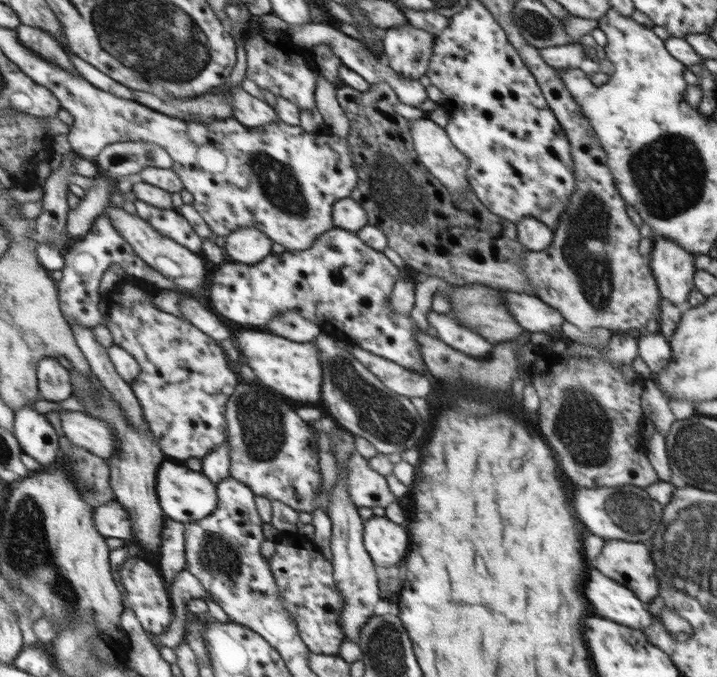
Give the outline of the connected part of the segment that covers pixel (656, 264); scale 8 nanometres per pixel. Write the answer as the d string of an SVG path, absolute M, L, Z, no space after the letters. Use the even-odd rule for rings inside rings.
M655 238L650 257L659 289L666 300L680 308L688 307L689 294L696 287L696 255L672 239Z

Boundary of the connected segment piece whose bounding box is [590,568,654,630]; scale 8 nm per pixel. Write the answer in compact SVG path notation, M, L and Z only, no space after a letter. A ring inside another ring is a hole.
M596 568L590 570L590 574L594 574L594 578L590 578L590 602L594 602L596 616L636 630L648 629L654 624L654 618L634 592L606 578Z

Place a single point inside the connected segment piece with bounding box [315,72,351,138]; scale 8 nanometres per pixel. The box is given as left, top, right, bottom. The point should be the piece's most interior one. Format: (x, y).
(327, 108)

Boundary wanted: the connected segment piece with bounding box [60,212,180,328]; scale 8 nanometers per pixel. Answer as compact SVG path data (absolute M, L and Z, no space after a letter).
M104 212L91 227L91 232L85 237L80 238L71 245L71 249L65 255L67 260L66 268L63 270L64 277L60 281L61 307L65 311L69 323L79 324L86 328L93 328L105 321L100 312L100 302L105 297L100 288L100 280L104 280L106 270L112 264L121 265L127 275L137 276L153 283L162 289L178 288L179 286L168 276L150 266L136 251L134 246L118 232L118 227L113 223L112 217Z

